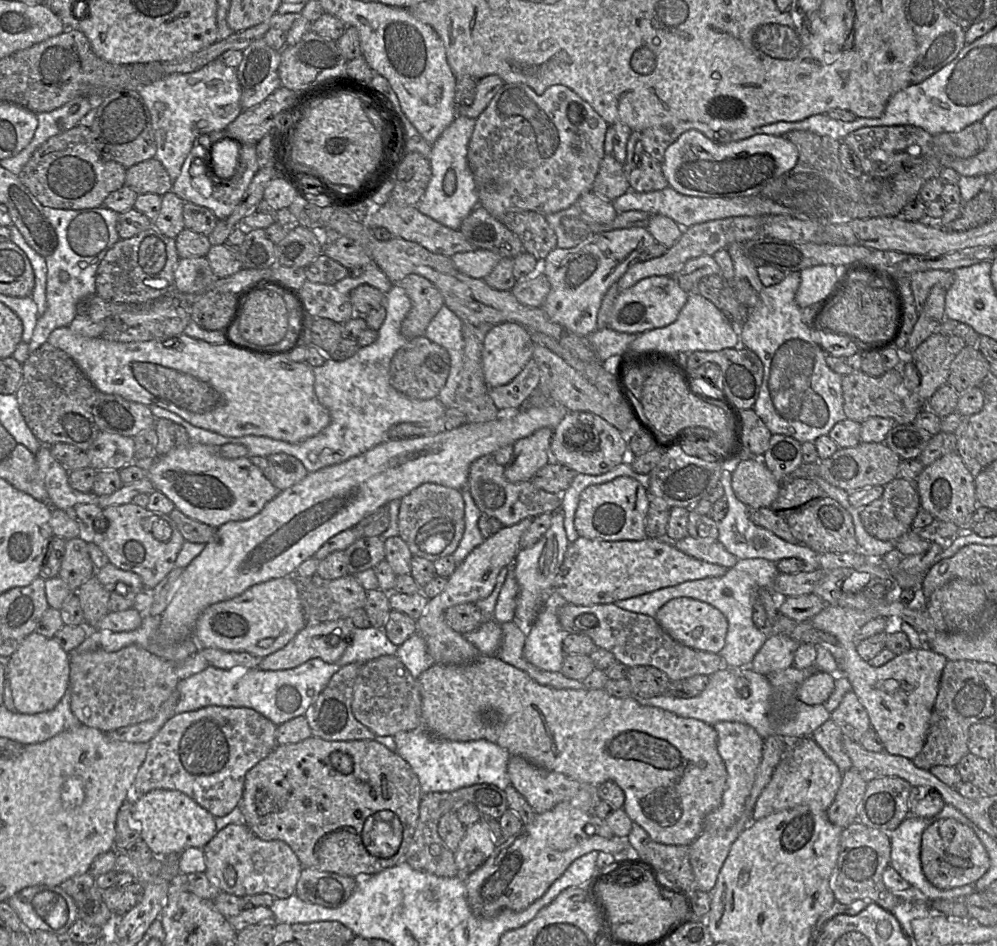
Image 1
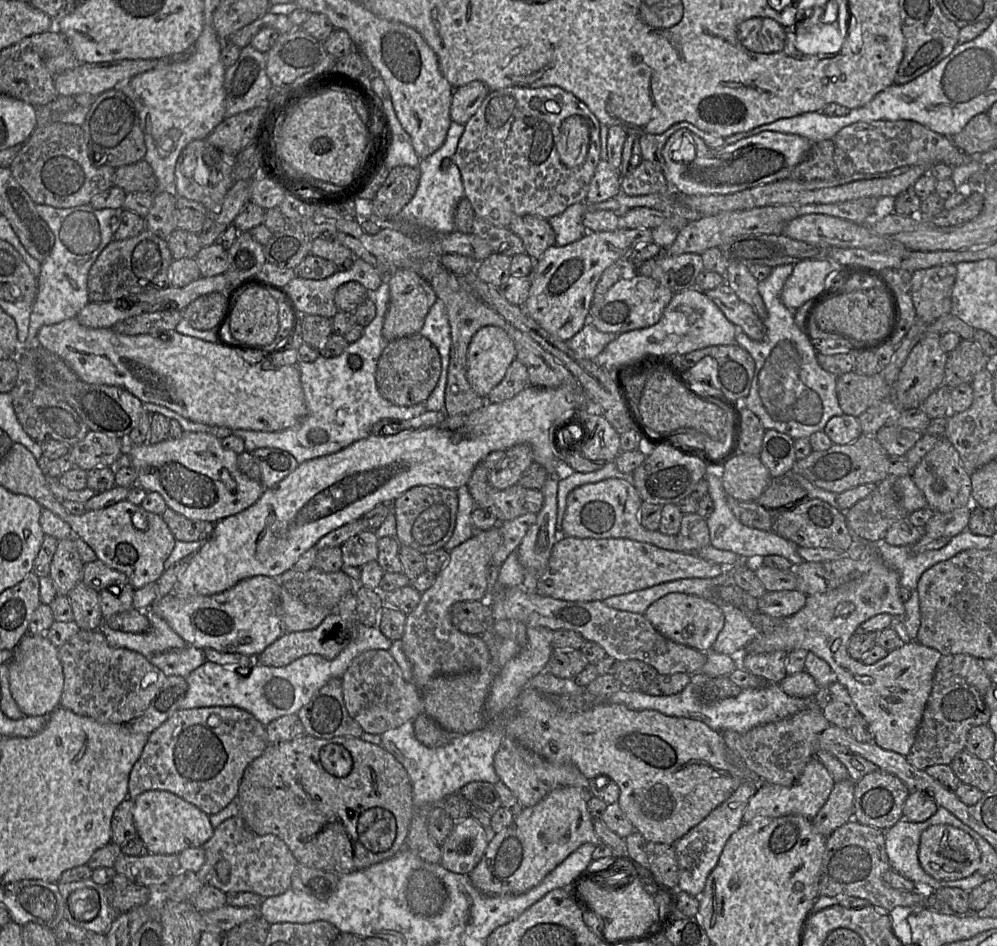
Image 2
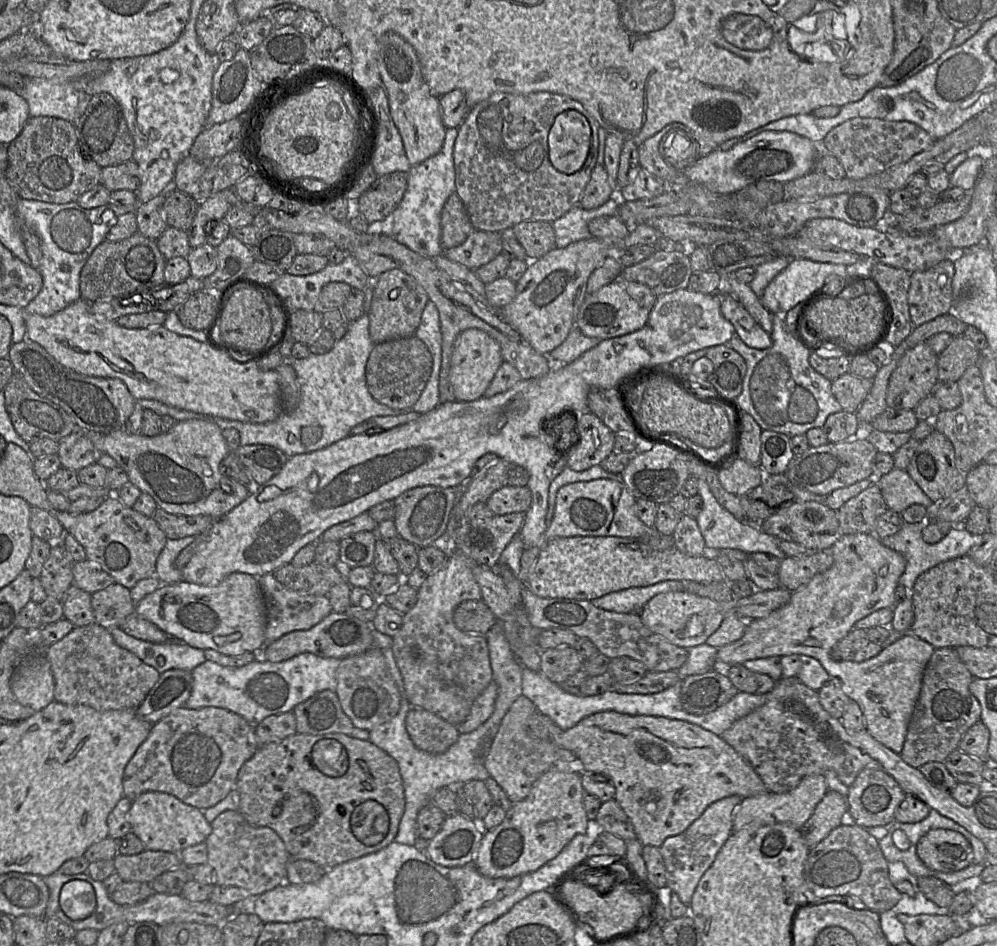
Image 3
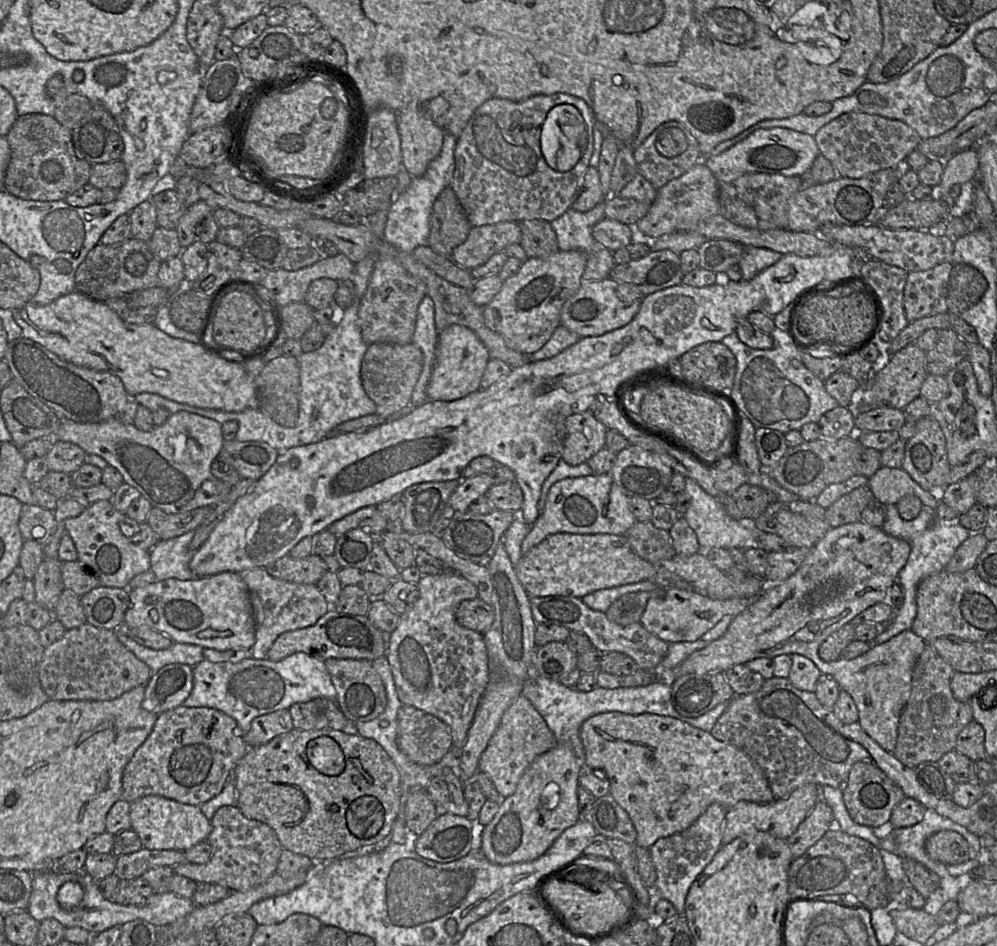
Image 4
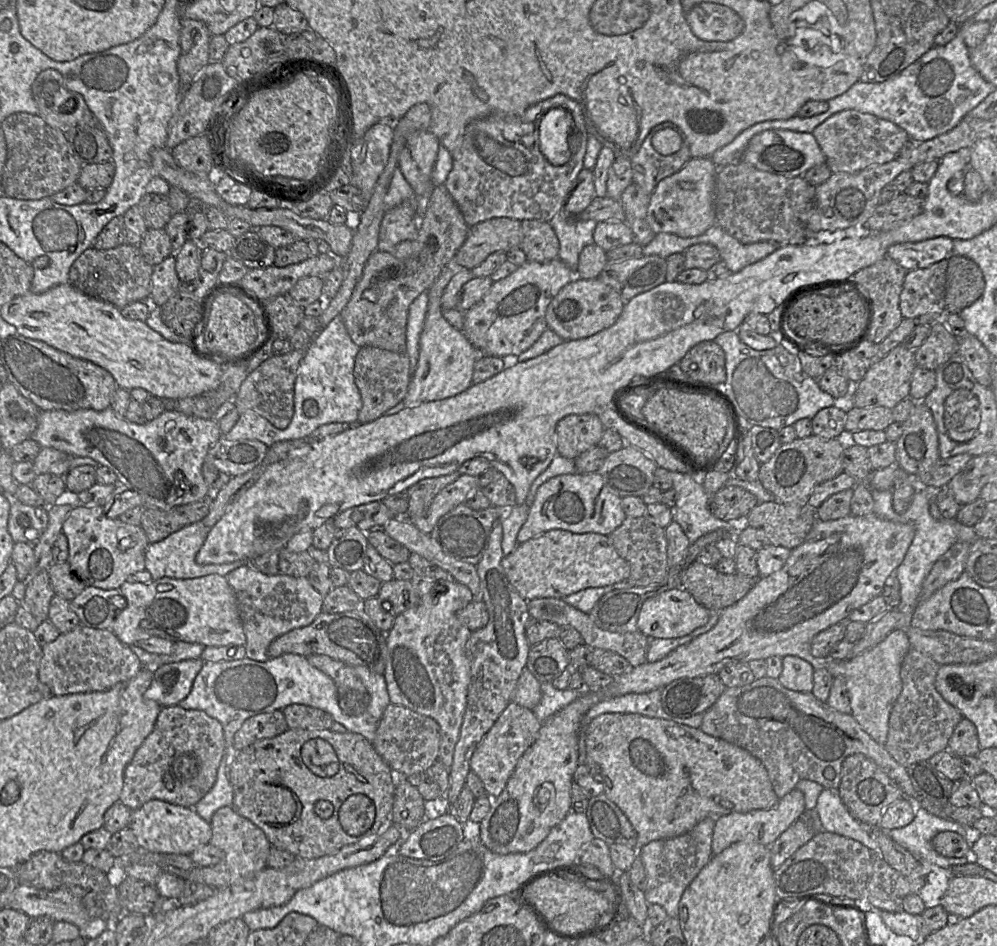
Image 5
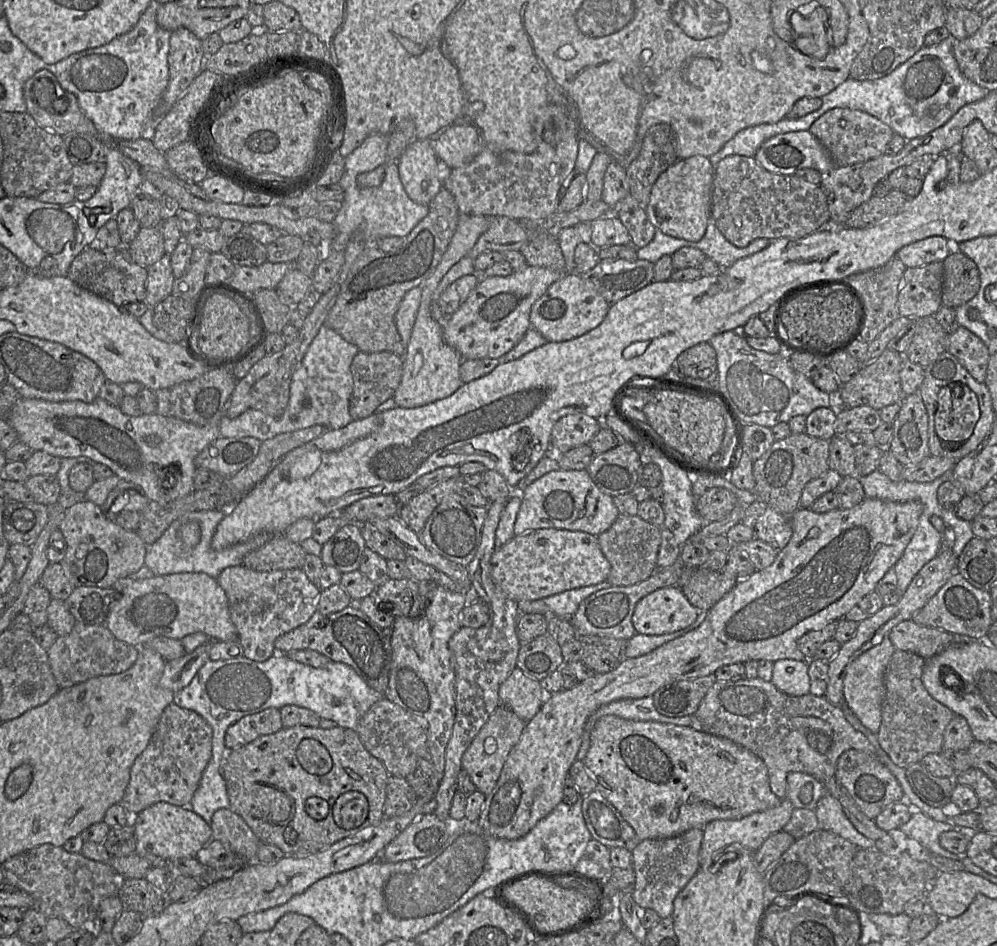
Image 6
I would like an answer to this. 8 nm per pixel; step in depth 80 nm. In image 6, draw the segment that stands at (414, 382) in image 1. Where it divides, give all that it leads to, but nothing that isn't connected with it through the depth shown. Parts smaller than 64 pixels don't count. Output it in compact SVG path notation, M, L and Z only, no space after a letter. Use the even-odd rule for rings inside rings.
M359 351L352 360L350 370L353 390L349 399L349 414L352 421L355 421L371 416L382 403L393 398L401 381L403 359L387 351L374 353Z

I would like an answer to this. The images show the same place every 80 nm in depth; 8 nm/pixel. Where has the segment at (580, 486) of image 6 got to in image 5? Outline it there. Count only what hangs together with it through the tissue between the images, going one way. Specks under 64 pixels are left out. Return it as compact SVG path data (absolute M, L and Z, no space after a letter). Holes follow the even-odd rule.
M562 474L547 480L538 488L534 501L529 506L527 519L517 535L517 542L526 542L553 529L608 536L626 517L621 498L607 489L600 474Z

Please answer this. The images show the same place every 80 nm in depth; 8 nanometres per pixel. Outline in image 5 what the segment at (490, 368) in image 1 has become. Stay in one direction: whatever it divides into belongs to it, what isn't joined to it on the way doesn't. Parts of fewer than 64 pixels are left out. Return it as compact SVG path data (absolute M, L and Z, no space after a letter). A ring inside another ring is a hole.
M452 259L427 290L428 305L419 340L419 358L402 401L405 407L414 407L422 403L456 396L473 384L474 365L481 354L462 331L453 327L443 318L440 302L445 287L458 272L458 266Z

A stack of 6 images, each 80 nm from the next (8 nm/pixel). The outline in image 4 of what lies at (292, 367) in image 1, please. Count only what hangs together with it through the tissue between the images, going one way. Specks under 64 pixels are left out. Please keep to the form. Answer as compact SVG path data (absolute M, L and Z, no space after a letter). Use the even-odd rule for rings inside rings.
M78 291L61 296L47 305L28 302L20 308L12 309L12 312L14 320L22 329L23 337L41 344L64 361L118 376L129 395L154 393L181 404L226 412L259 409L255 378L247 374L243 364L225 361L206 352L196 343L173 338L154 324L125 322L105 302L94 300Z

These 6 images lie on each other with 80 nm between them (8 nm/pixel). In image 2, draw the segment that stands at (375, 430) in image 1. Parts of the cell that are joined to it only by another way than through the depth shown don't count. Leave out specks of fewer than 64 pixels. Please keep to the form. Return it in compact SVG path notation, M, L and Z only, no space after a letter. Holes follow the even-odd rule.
M385 280L377 289L376 315L370 324L364 327L362 336L350 343L341 355L333 358L319 356L314 362L298 362L301 384L307 406L306 417L297 425L280 431L254 431L244 429L230 429L214 425L207 425L191 421L177 412L164 406L144 402L147 413L158 413L169 419L176 420L184 431L205 432L220 440L230 435L241 438L245 449L252 452L258 448L277 448L289 452L299 464L307 460L330 455L349 446L355 441L368 437L373 426L382 419L408 420L423 413L441 411L445 404L445 388L447 383L448 365L451 349L451 329L444 303L437 299L429 309L424 324L419 332L427 338L438 350L441 356L442 370L437 386L424 403L414 406L397 406L386 400L380 394L375 372L378 360L386 347L382 335L382 326L389 305L389 285Z

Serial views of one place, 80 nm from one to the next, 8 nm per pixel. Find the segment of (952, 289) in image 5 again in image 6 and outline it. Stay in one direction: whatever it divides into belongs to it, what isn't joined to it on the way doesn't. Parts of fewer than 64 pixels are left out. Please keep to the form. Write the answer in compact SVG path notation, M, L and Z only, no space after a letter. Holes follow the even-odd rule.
M957 249L943 263L942 303L955 309L970 301L979 292L980 272L976 263Z

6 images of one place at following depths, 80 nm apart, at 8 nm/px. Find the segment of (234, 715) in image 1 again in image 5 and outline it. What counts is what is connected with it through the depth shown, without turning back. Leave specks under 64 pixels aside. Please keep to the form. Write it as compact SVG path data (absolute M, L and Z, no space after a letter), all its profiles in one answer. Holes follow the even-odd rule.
M180 705L162 707L152 732L124 770L119 801L132 811L153 799L193 808L213 787L225 750L223 726L217 719Z

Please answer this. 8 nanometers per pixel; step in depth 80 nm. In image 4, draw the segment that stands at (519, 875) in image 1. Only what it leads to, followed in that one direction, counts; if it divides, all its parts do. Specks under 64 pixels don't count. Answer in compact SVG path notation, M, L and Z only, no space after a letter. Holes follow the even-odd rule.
M558 744L538 756L525 770L516 791L506 797L492 821L484 827L481 851L499 865L531 862L580 819L577 789L580 766L570 748Z

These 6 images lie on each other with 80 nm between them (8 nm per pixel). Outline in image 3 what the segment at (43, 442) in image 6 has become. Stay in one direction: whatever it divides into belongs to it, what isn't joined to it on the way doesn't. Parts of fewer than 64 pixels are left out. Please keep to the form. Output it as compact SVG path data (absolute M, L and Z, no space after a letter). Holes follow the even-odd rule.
M200 419L178 421L167 433L151 437L128 434L125 429L107 434L86 431L86 436L100 452L115 459L133 485L152 496L157 507L170 514L208 515L213 519L219 519L242 503L250 494L248 486L221 473L219 465L231 450L222 436L222 429L210 421Z

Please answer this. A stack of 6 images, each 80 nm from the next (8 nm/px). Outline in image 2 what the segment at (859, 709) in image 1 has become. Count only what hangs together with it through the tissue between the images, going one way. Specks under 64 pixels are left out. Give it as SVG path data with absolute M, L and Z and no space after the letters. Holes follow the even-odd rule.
M834 681L828 686L829 701L823 708L828 722L839 728L849 730L859 713L845 686Z

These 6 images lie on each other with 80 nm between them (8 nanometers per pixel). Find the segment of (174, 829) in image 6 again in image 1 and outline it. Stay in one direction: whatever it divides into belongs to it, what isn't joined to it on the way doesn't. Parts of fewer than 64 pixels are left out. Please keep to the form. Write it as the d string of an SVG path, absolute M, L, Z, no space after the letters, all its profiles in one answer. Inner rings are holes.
M159 788L132 798L132 818L155 856L180 855L190 847L203 849L217 833L215 817L183 792Z

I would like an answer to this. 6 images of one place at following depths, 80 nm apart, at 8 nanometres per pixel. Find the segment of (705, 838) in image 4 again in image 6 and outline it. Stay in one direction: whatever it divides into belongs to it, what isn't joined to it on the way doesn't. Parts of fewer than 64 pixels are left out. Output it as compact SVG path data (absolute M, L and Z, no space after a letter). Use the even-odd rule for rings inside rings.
M694 828L676 837L639 842L631 853L636 877L632 897L640 908L654 910L661 919L672 916L674 899L700 869L703 834L702 828Z

